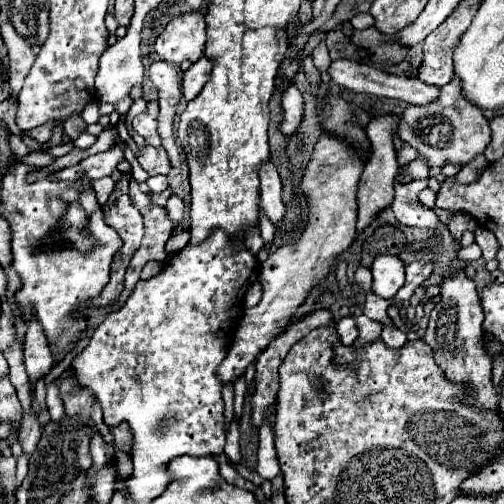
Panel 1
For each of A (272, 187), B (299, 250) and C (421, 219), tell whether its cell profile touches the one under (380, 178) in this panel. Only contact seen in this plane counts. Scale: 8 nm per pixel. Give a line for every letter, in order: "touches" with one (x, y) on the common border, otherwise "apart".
A: apart
B: touches (356, 199)
C: touches (393, 196)

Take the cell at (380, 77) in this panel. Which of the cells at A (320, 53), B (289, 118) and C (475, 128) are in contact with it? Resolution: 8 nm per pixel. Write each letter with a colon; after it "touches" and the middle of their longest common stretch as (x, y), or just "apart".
A: touches (328, 73)
B: apart
C: touches (426, 103)

